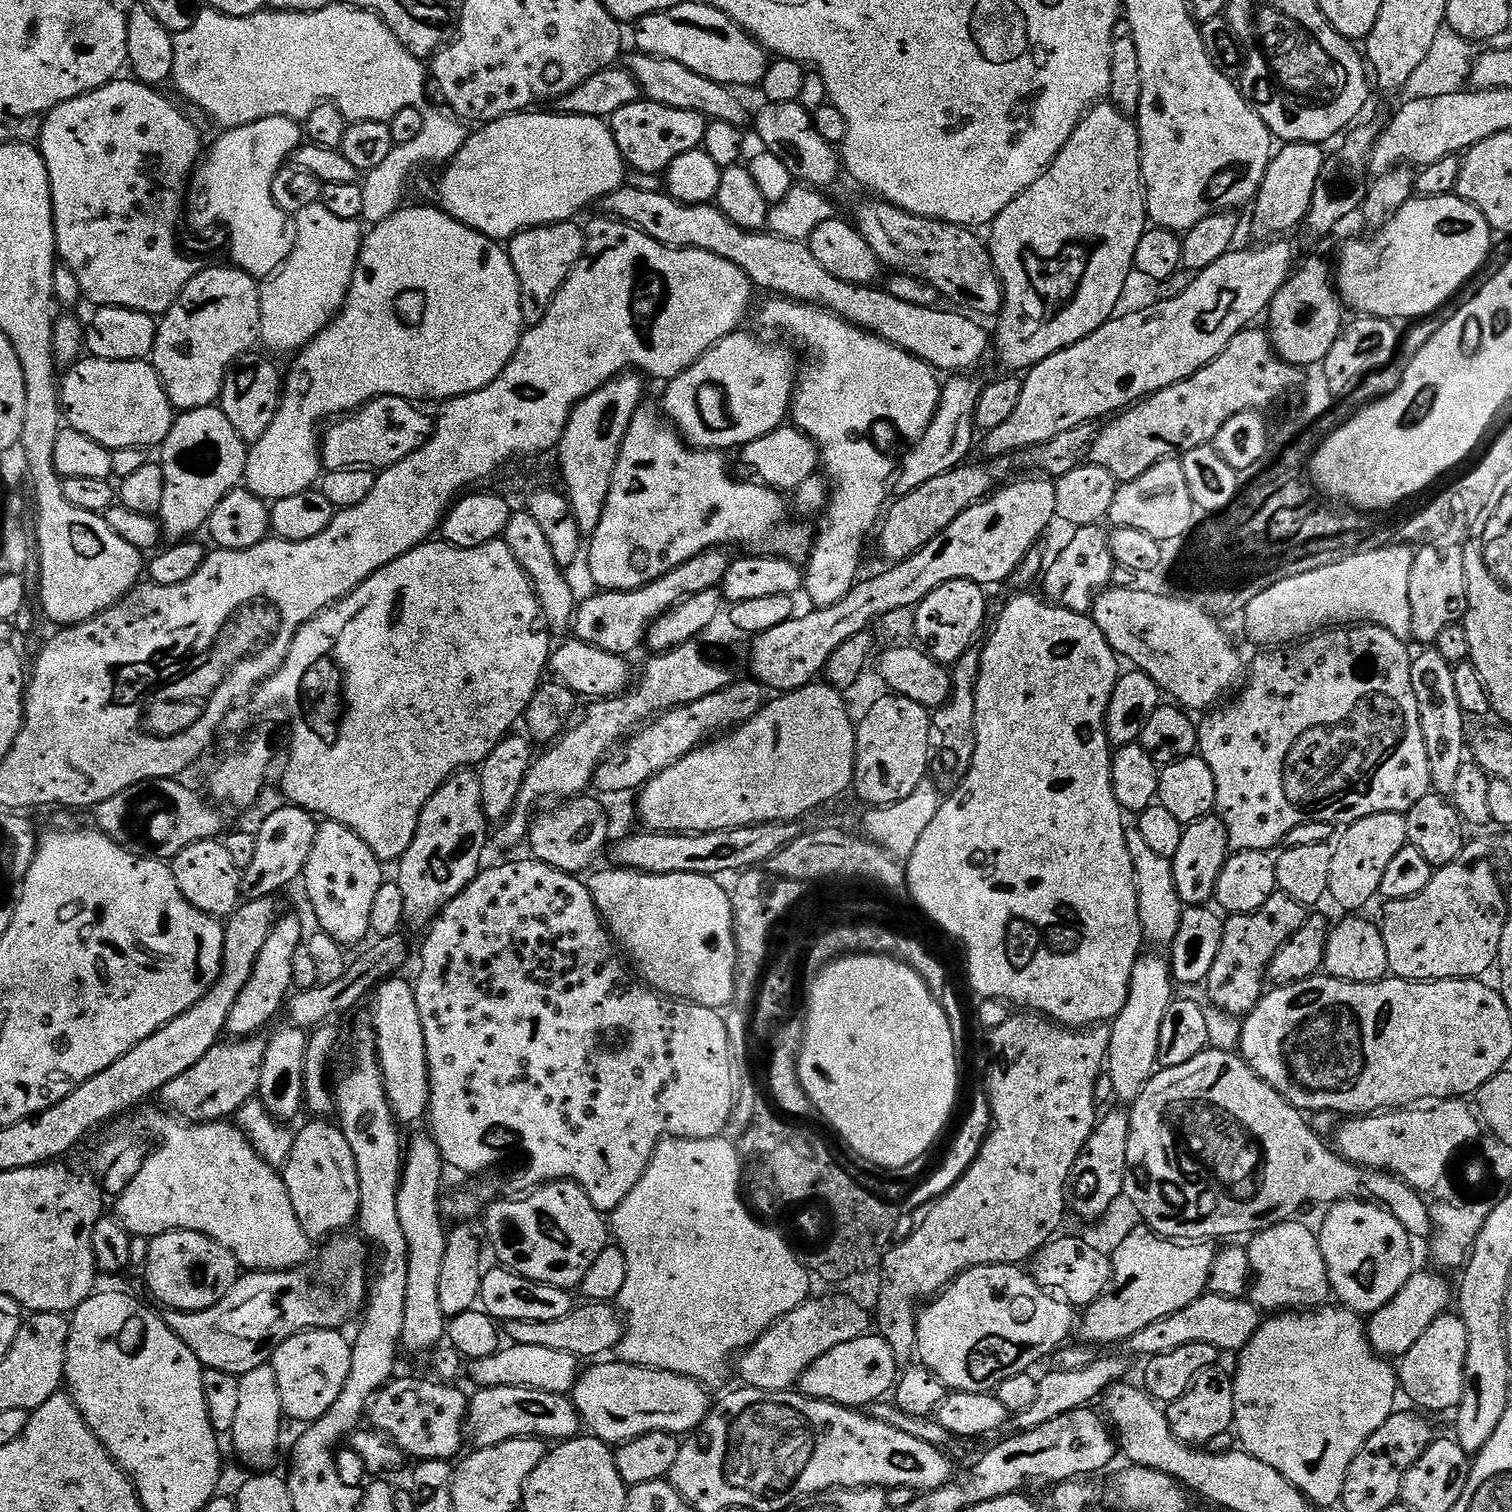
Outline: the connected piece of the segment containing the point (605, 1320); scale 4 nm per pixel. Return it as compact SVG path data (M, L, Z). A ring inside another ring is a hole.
M584 1302L581 1305L581 1308L580 1305L573 1307L572 1312L566 1314L566 1318L558 1318L554 1322L507 1321L507 1339L522 1346L546 1346L550 1350L562 1350L578 1358L585 1358L584 1356L604 1358L607 1357L604 1356L607 1352L615 1353L622 1335L621 1313L611 1303Z

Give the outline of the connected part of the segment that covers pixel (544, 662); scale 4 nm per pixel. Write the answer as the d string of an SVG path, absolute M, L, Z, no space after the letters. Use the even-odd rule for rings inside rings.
M503 539L492 540L477 548L455 548L447 542L432 543L419 544L414 550L402 554L402 558L366 578L366 582L358 585L349 596L343 596L338 603L331 604L319 616L303 624L294 642L290 642L288 656L280 669L254 693L256 708L260 712L272 712L275 708L288 712L300 704L300 720L292 724L288 767L282 777L284 796L288 799L285 801L354 830L354 834L358 834L358 838L362 838L362 842L366 842L366 846L370 846L372 853L382 862L399 862L406 850L410 850L410 842L414 842L420 815L432 795L465 765L483 764L490 750L494 750L494 746L498 746L498 742L502 742L515 729L512 727L519 720L521 723L528 704L545 679L544 671L545 674L549 671L549 657L554 649L553 642L548 641L550 632L540 612L534 586Z

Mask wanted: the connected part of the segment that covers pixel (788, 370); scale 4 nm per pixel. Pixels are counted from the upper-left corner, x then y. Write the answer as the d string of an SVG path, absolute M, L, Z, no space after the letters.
M744 331L731 332L726 338L719 340L710 351L702 354L698 362L678 374L678 378L667 381L663 415L691 447L701 450L740 450L745 444L770 434L789 419L792 394L796 391L798 379L797 353L791 347L779 348L776 344L767 344L766 341Z

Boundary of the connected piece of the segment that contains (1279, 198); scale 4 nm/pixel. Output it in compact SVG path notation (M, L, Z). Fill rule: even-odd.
M1285 143L1284 148L1275 153L1272 161L1268 164L1268 169L1264 175L1264 180L1260 184L1260 192L1254 201L1256 217L1252 224L1264 235L1264 238L1276 238L1281 234L1288 234L1291 228L1299 229L1307 216L1314 190L1321 183L1320 175L1326 172L1326 155L1324 148L1319 144L1294 144Z

